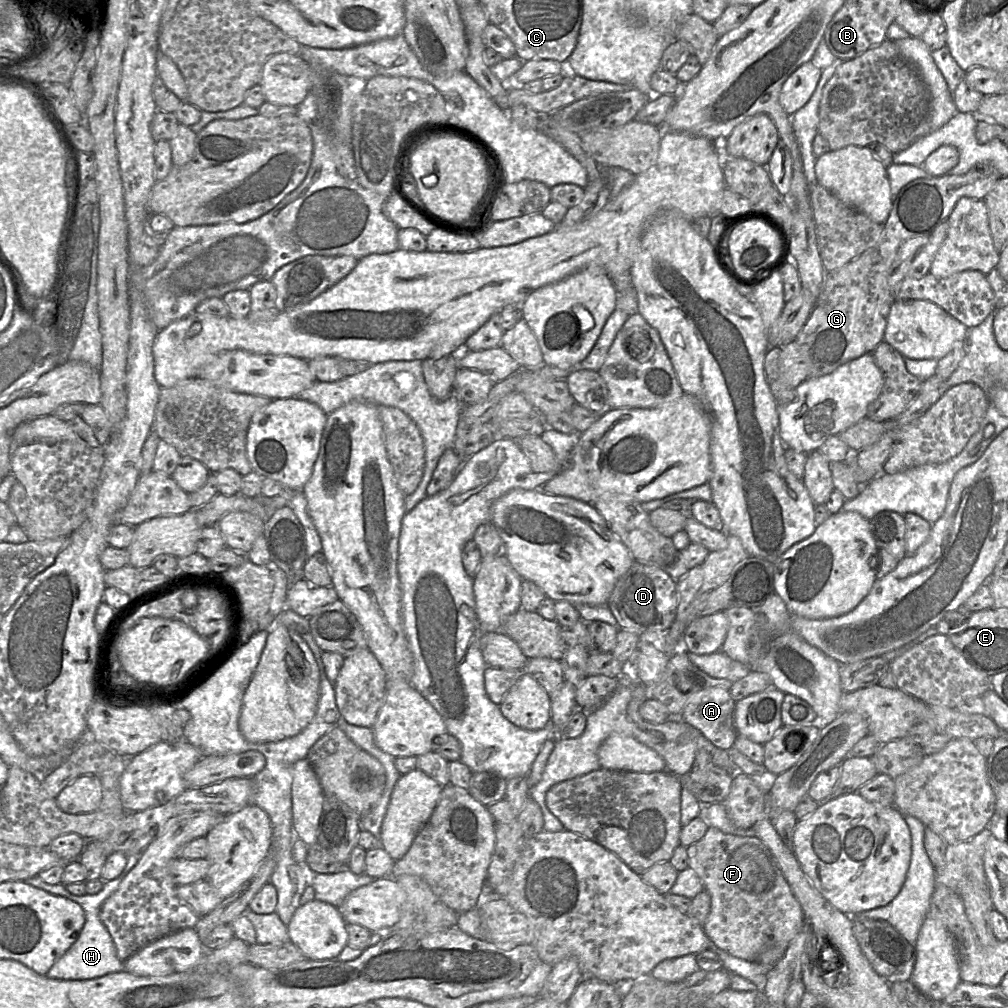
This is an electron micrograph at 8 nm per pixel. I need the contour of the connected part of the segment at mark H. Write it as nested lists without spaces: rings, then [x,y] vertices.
[[[140,854],[127,855],[127,863],[121,874],[113,880],[105,881],[103,888],[94,895],[73,895],[67,891],[63,883],[47,884],[38,876],[24,880],[24,882],[33,887],[44,890],[53,895],[64,897],[79,904],[85,912],[85,924],[77,940],[73,943],[70,949],[54,963],[45,975],[46,977],[56,980],[88,980],[124,970],[124,962],[117,956],[112,937],[100,920],[99,914],[102,904],[118,889],[121,881],[130,872],[130,870],[136,866],[139,858]]]

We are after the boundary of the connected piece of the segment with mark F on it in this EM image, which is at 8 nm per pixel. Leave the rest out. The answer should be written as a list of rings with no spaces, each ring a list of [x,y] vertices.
[[[709,826],[703,838],[687,847],[687,855],[688,867],[699,876],[711,898],[711,909],[702,927],[707,938],[718,949],[734,957],[754,961],[771,948],[787,949],[795,936],[804,930],[804,913],[800,904],[774,855],[756,836],[734,836]]]

